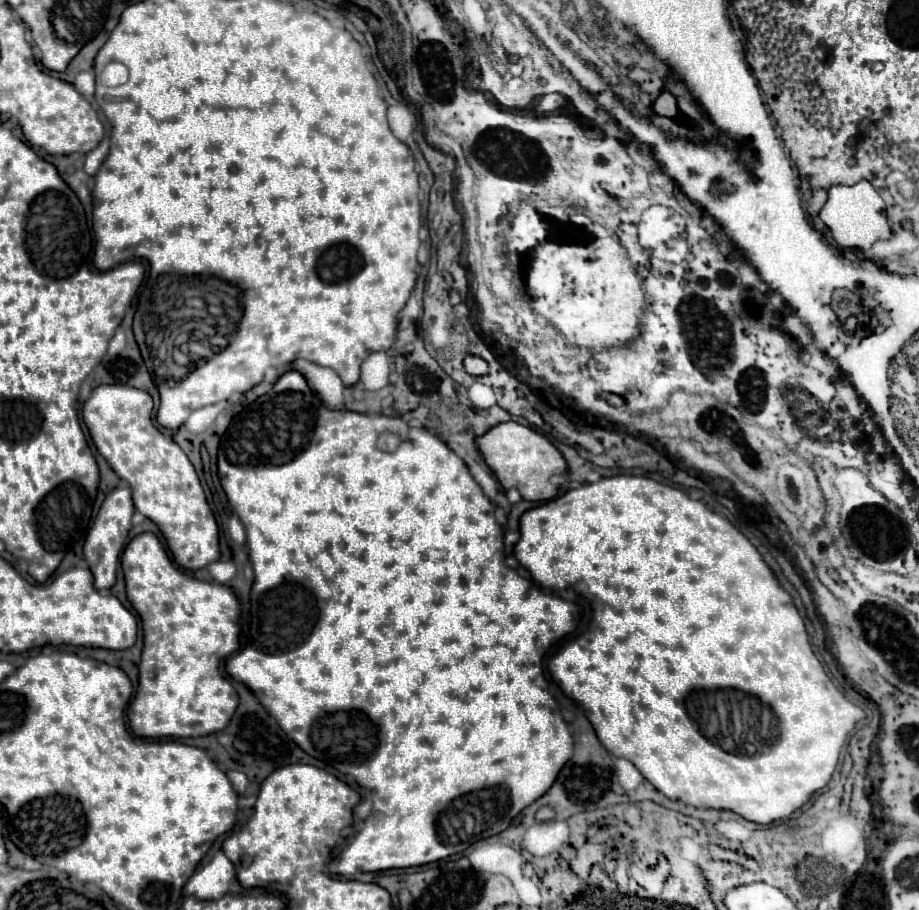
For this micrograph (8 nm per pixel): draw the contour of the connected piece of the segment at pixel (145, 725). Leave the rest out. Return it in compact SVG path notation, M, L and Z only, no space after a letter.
M151 532L137 534L127 544L127 548L123 550L123 556L121 556L121 570L123 570L123 578L125 578L127 600L131 602L135 612L141 616L141 626L143 626L143 654L141 654L141 662L139 662L139 686L137 686L137 692L135 692L129 708L127 708L127 718L129 718L131 730L135 732L135 736L141 736L141 738L167 738L167 736L189 738L189 736L205 736L205 734L213 734L213 732L223 730L227 726L229 718L233 716L237 704L239 704L237 692L235 692L235 688L231 686L231 682L227 680L227 676L223 674L223 668L221 668L223 660L229 658L239 648L239 624L237 624L237 620L239 620L239 602L237 602L233 590L223 586L223 584L215 584L213 581L199 580L177 567L175 568L174 562L171 562L167 552L163 550L159 538Z

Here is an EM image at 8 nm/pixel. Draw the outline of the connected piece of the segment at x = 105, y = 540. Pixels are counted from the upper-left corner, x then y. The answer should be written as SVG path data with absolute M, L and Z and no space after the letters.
M117 486L111 490L101 508L99 514L85 538L83 544L83 558L89 564L89 570L93 572L95 578L95 588L97 590L109 590L115 584L115 574L117 574L117 564L119 564L119 554L127 542L127 532L131 528L131 516L135 512L133 500L131 500L131 490L127 486Z

